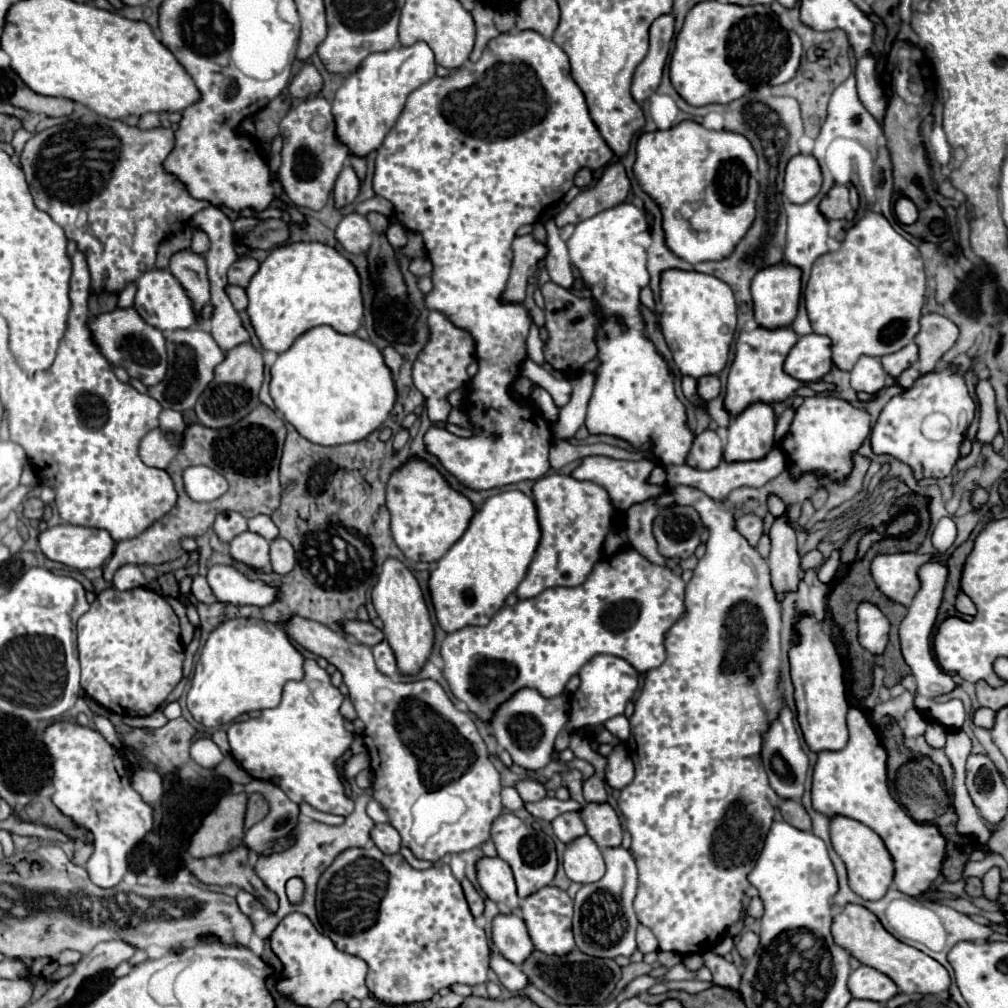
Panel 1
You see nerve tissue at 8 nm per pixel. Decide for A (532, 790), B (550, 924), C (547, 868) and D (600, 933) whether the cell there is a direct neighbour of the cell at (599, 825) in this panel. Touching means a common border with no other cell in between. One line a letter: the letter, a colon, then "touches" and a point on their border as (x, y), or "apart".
A: apart
B: apart
C: apart
D: touches (610, 846)

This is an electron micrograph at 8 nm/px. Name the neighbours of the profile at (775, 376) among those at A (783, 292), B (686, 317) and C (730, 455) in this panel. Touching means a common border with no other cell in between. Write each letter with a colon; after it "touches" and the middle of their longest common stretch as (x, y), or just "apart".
A: touches (774, 328)
B: touches (734, 340)
C: touches (752, 404)

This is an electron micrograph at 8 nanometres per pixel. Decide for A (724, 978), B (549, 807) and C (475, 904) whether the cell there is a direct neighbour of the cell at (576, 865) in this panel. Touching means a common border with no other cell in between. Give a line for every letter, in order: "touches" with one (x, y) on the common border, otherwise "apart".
A: apart
B: apart
C: apart

